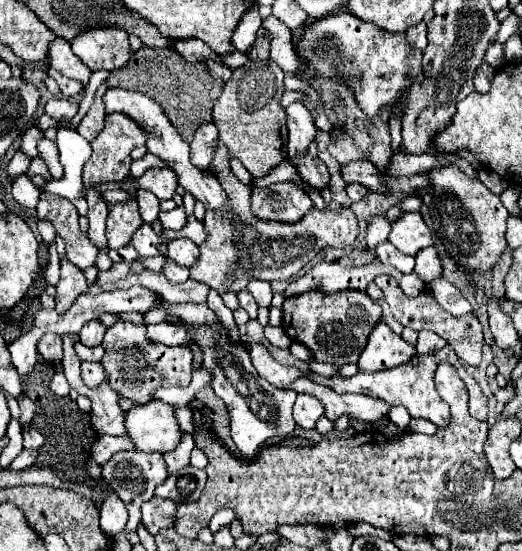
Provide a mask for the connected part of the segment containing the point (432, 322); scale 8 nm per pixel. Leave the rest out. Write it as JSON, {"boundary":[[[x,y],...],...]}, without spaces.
{"boundary":[[[388,275],[376,277],[374,283],[382,289],[384,299],[386,299],[386,303],[388,303],[388,307],[390,307],[390,311],[392,311],[396,321],[400,321],[404,327],[410,327],[410,329],[416,329],[416,331],[422,331],[422,329],[434,331],[442,339],[446,339],[448,345],[452,345],[452,349],[456,351],[456,355],[458,355],[458,359],[462,363],[472,365],[472,367],[476,367],[480,363],[484,337],[482,337],[482,325],[480,325],[480,321],[476,319],[474,313],[468,313],[468,315],[462,315],[462,317],[454,317],[454,315],[446,313],[428,291],[422,291],[418,297],[406,297],[402,293],[402,289],[398,287],[396,279],[388,277]]]}

